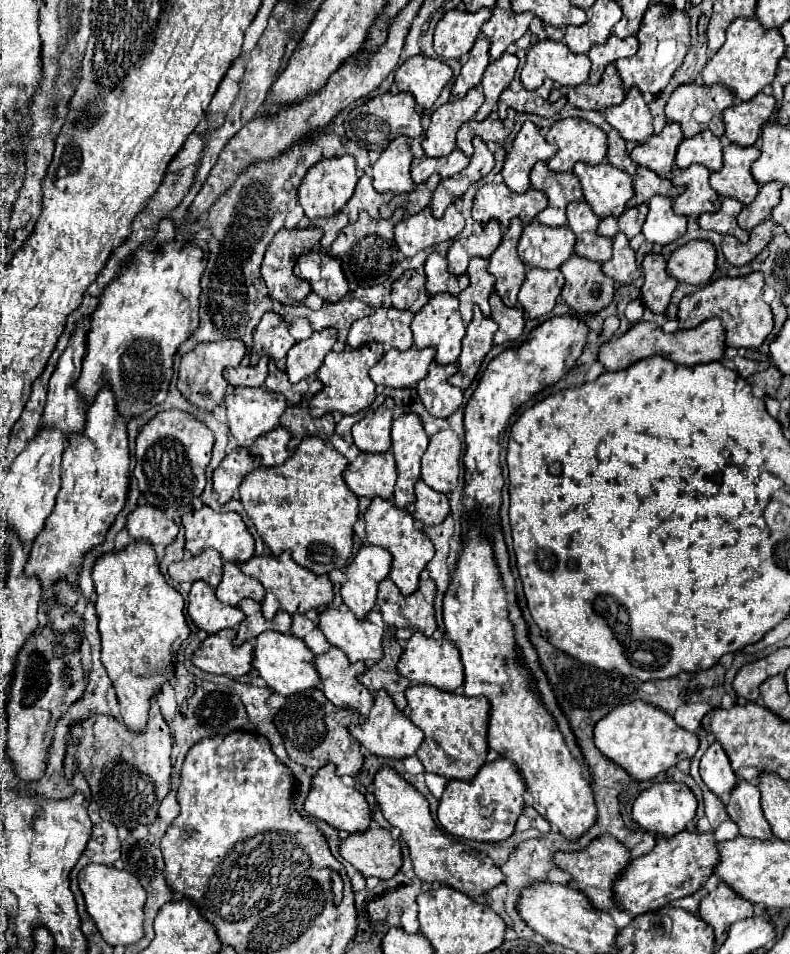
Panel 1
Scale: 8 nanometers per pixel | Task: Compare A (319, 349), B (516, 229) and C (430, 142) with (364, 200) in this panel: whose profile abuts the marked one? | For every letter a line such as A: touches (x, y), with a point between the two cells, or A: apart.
A: apart
B: apart
C: apart

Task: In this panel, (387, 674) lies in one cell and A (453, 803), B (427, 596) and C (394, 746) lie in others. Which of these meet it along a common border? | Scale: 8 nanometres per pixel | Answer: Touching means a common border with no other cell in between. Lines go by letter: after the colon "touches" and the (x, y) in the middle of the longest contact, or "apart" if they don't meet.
A: apart
B: touches (394, 633)
C: touches (391, 699)

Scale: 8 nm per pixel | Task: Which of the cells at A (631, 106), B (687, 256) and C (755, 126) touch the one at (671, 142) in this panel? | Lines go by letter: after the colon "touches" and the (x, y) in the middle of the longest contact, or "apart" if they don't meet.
A: touches (645, 140)
B: apart
C: apart

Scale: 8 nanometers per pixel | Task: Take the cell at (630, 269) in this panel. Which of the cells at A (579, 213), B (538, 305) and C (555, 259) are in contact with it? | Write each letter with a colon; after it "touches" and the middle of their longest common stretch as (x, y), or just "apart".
A: touches (611, 252)
B: apart
C: apart

